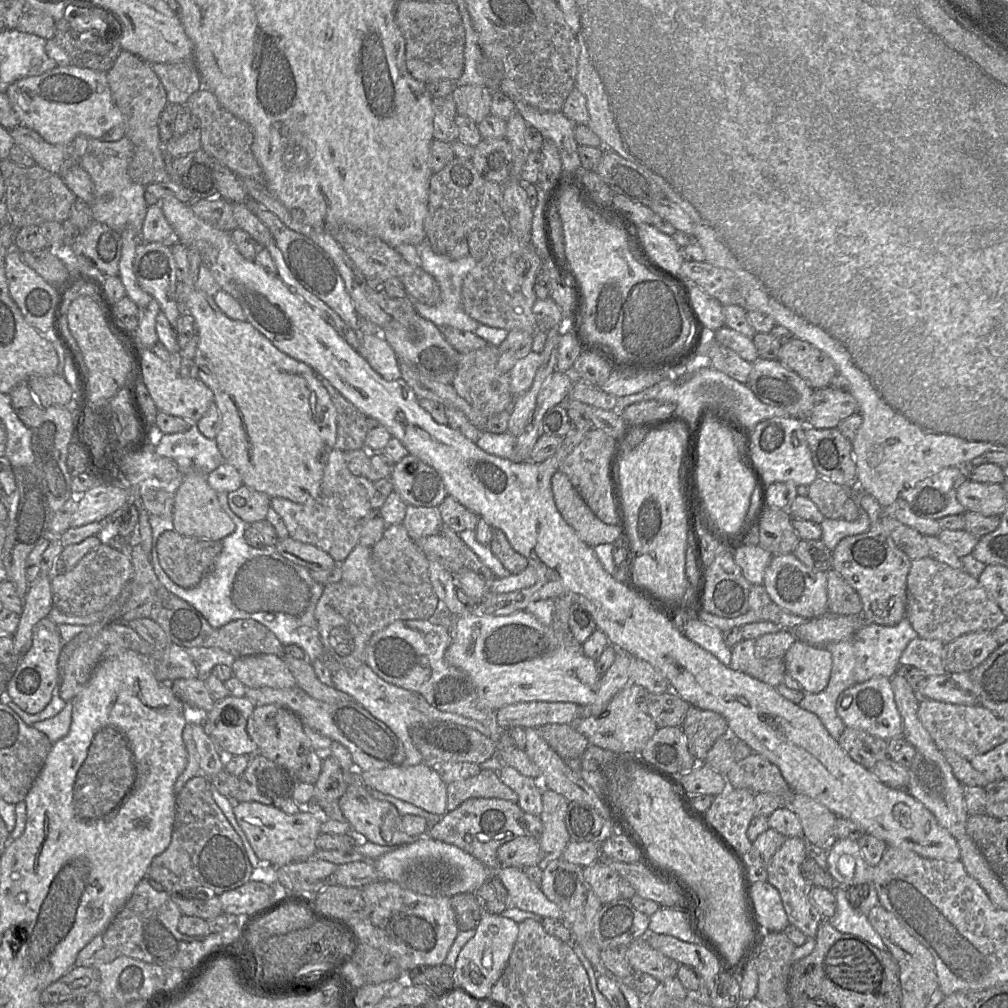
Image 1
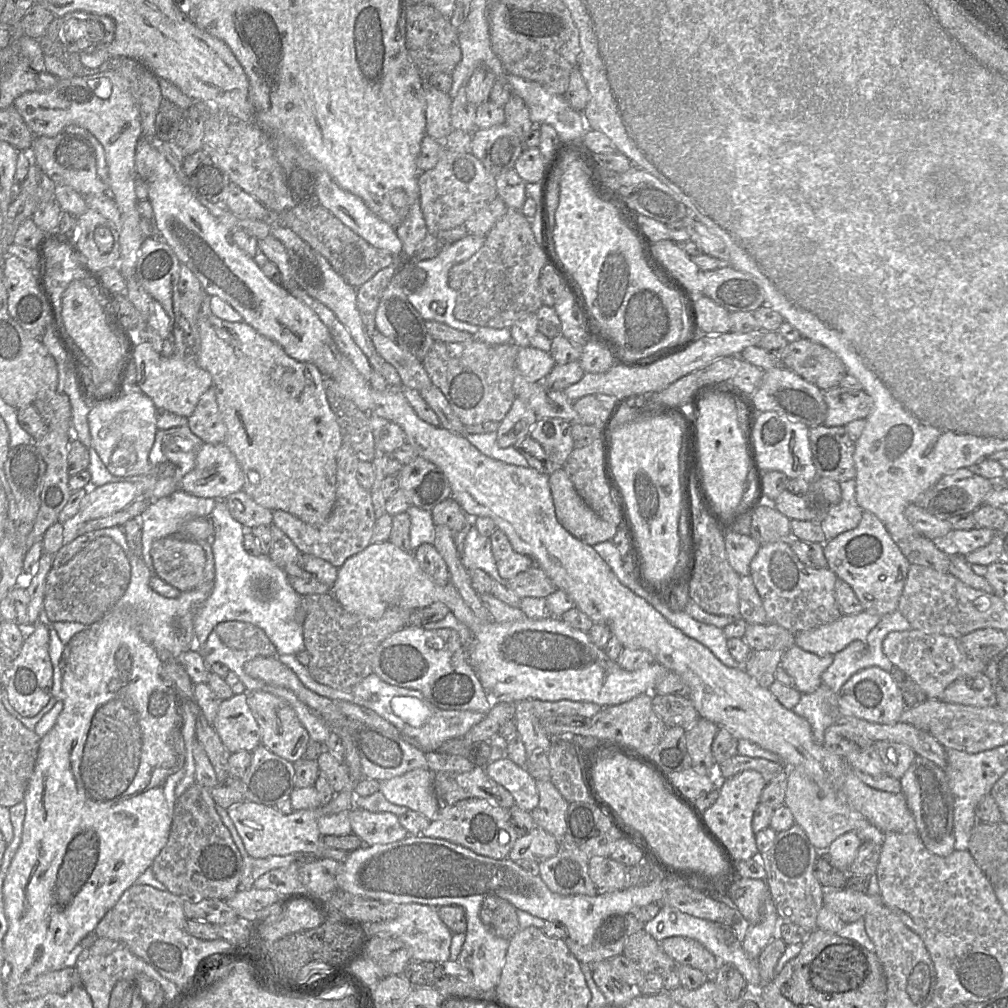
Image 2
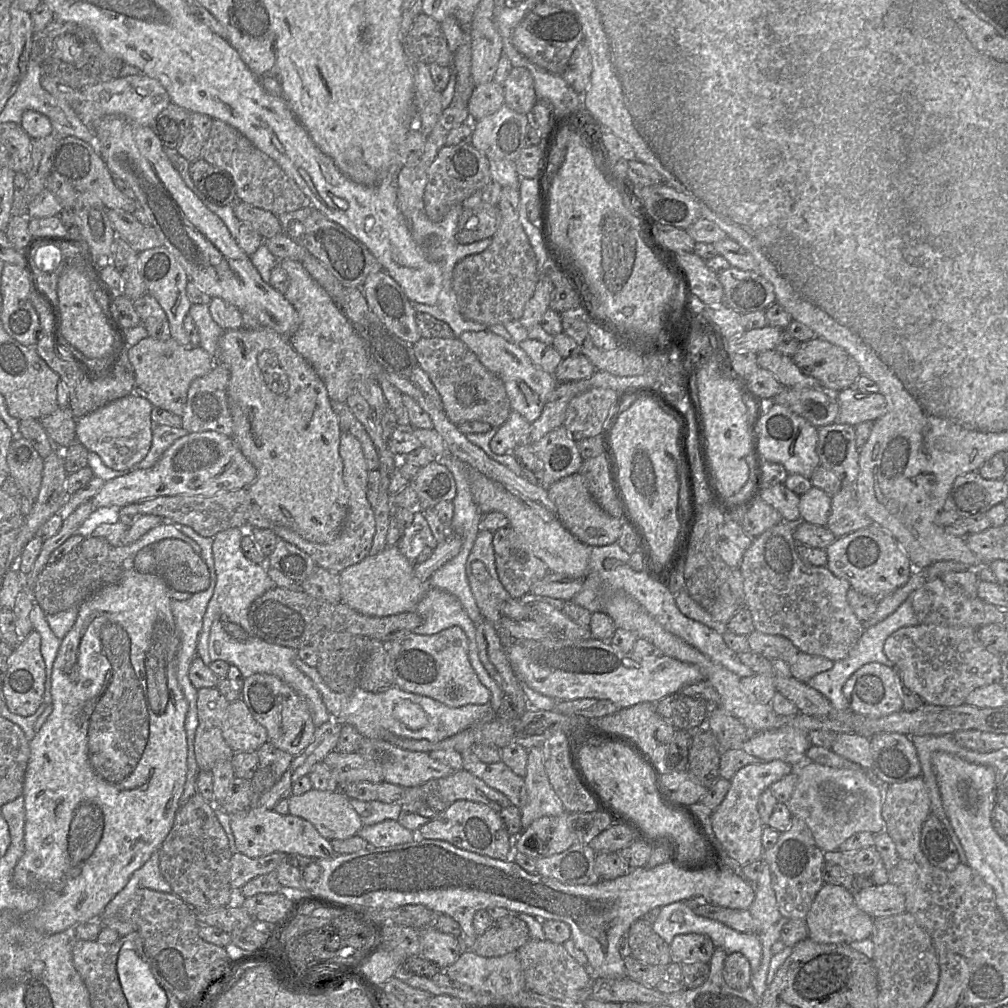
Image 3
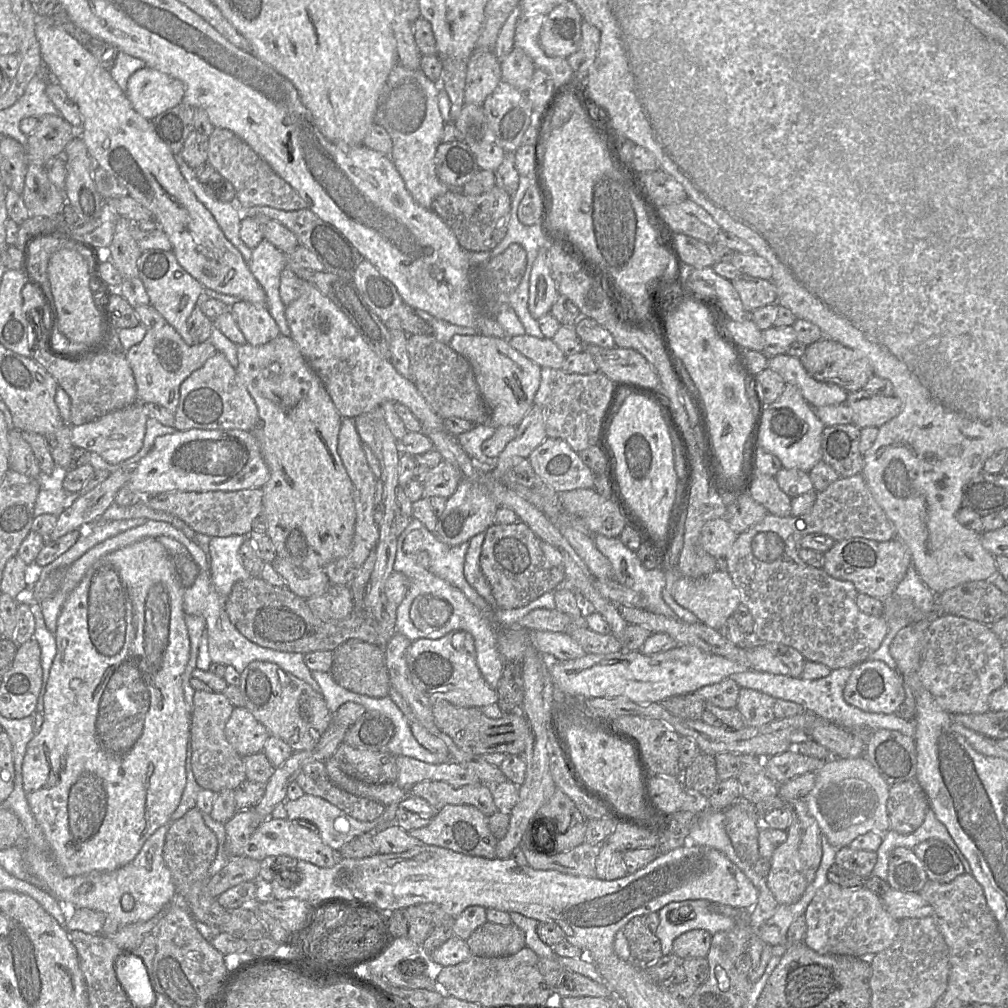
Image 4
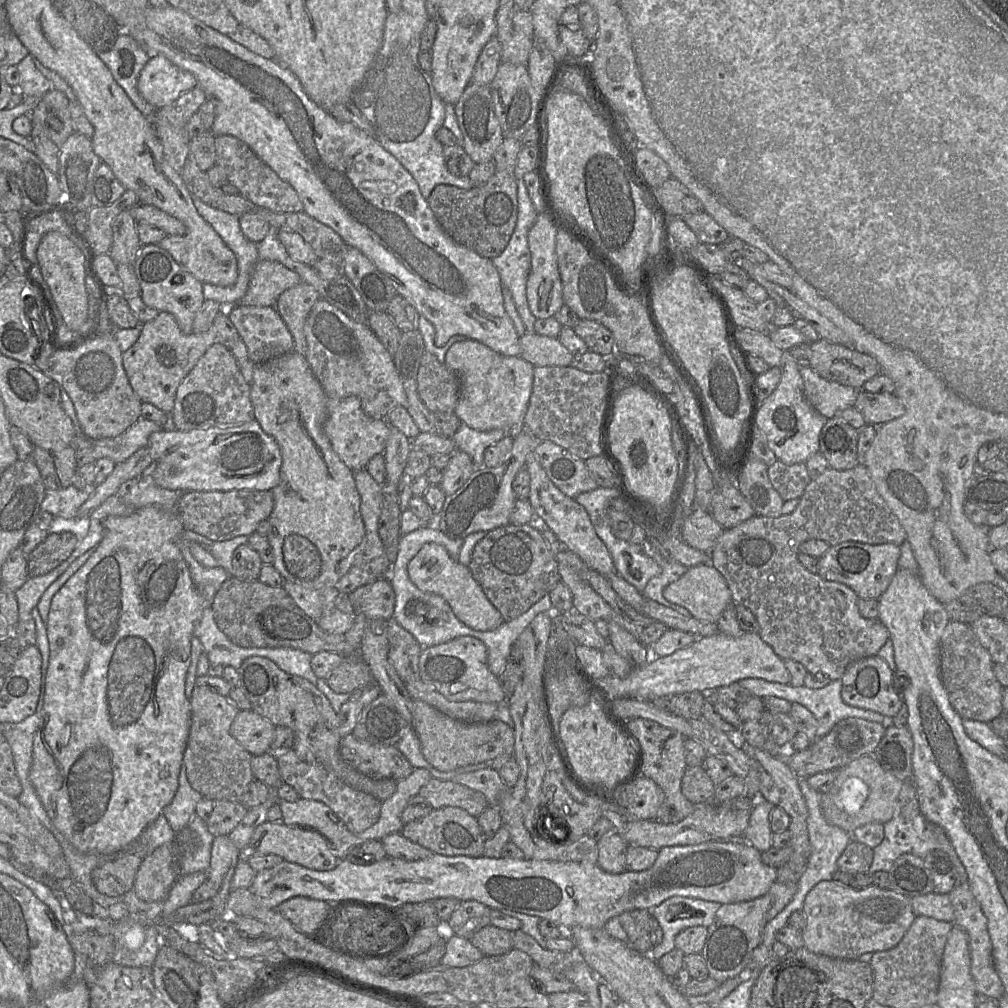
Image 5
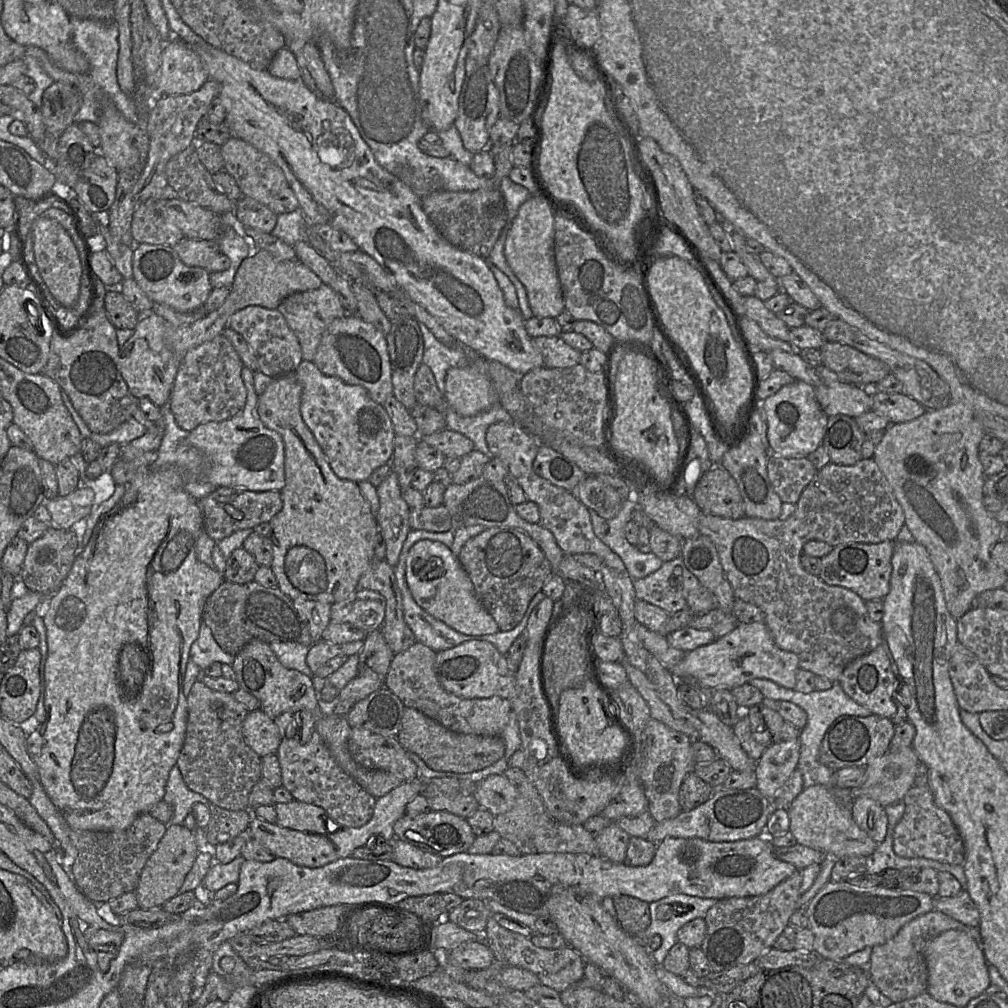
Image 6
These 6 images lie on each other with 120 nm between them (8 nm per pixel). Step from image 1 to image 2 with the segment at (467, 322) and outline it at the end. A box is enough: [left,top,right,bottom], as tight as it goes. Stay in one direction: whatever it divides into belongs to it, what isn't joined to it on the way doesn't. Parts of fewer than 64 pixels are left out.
[407,235,486,335]

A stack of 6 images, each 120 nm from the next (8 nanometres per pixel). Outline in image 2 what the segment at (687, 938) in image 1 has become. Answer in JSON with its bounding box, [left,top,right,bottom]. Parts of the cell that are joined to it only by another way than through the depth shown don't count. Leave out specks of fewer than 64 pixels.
[643,905,763,990]

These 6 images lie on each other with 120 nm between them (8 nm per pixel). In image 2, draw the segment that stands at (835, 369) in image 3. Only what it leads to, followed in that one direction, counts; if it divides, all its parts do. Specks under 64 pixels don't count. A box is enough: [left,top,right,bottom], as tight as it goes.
[782,337,847,391]

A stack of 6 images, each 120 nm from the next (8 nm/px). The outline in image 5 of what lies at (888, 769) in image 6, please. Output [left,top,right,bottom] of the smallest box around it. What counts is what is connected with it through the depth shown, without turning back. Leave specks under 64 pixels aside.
[820,755,904,834]

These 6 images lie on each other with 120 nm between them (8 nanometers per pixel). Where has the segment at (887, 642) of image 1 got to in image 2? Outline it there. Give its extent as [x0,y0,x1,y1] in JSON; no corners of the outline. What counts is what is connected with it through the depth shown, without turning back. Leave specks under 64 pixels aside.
[821,609,912,693]

